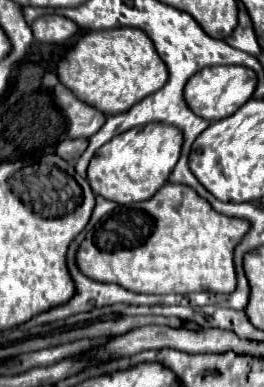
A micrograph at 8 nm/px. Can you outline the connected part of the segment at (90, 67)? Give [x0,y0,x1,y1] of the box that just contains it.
[55,28,169,114]

